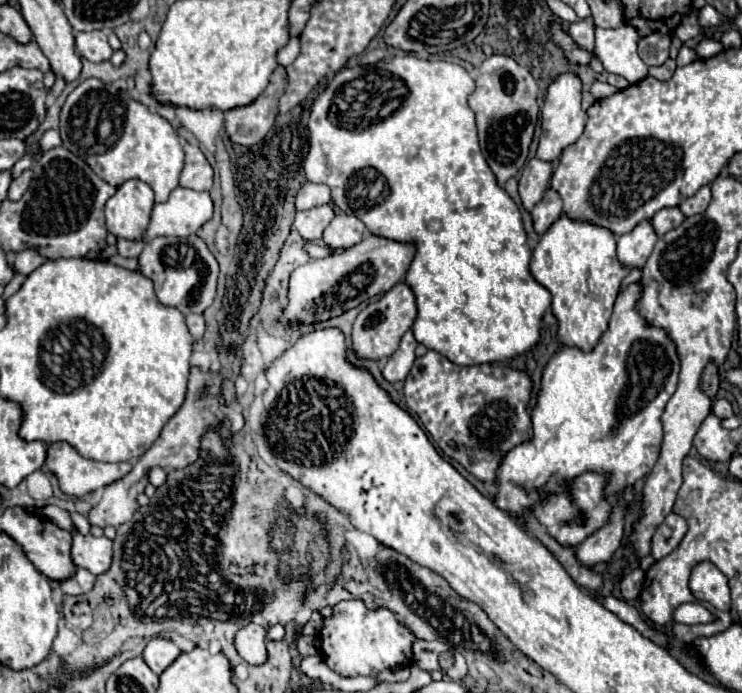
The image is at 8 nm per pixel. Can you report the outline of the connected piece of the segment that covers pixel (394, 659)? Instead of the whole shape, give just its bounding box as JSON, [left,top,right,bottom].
[320,600,416,676]

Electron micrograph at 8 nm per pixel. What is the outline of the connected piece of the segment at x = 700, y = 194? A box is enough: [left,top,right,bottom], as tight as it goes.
[680,186,710,218]

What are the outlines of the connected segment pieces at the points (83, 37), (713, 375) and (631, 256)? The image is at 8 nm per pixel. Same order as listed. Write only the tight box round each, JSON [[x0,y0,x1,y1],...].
[[76,30,112,62],[702,364,718,396],[618,224,658,270]]

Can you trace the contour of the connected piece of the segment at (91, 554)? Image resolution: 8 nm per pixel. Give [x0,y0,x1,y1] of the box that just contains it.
[72,532,114,576]

